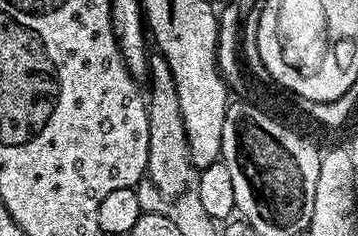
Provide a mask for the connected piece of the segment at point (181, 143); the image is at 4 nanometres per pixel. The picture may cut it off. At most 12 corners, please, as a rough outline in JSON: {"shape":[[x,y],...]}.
{"shape":[[148,61],[153,188],[189,186],[190,155],[168,63]]}

